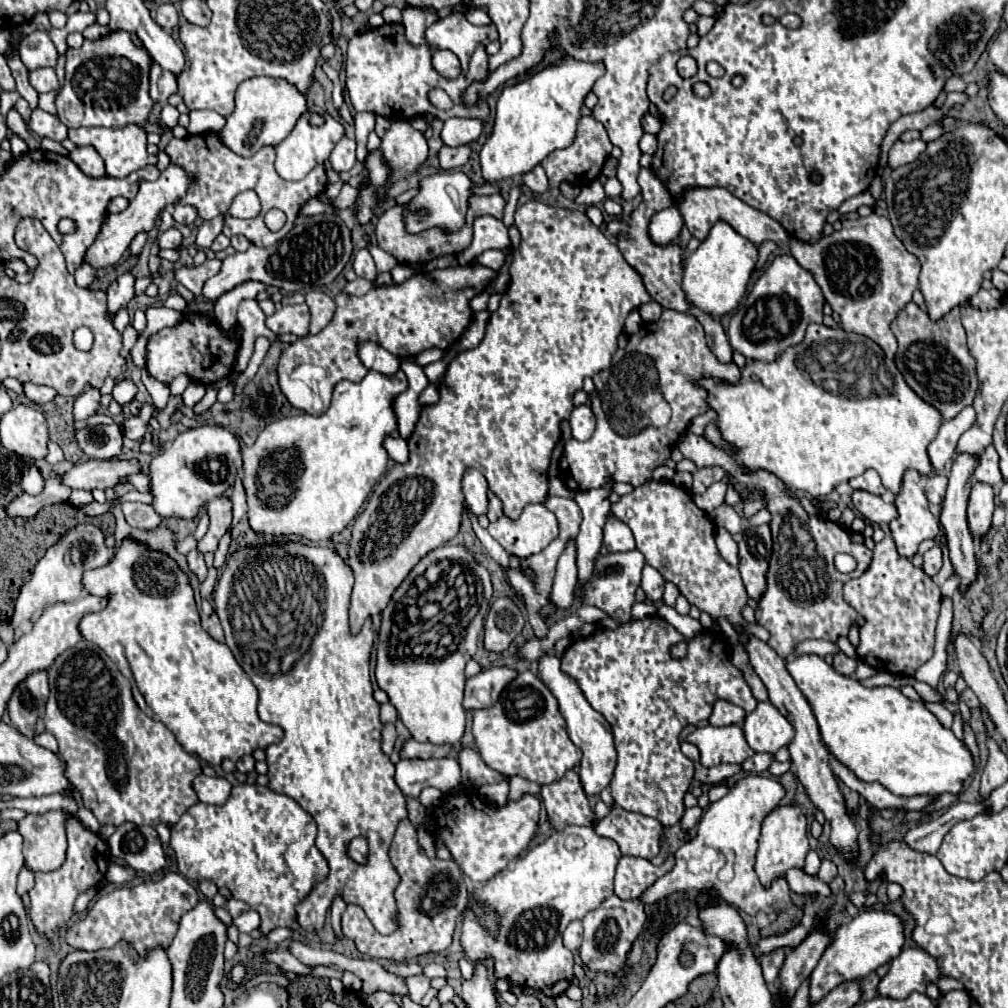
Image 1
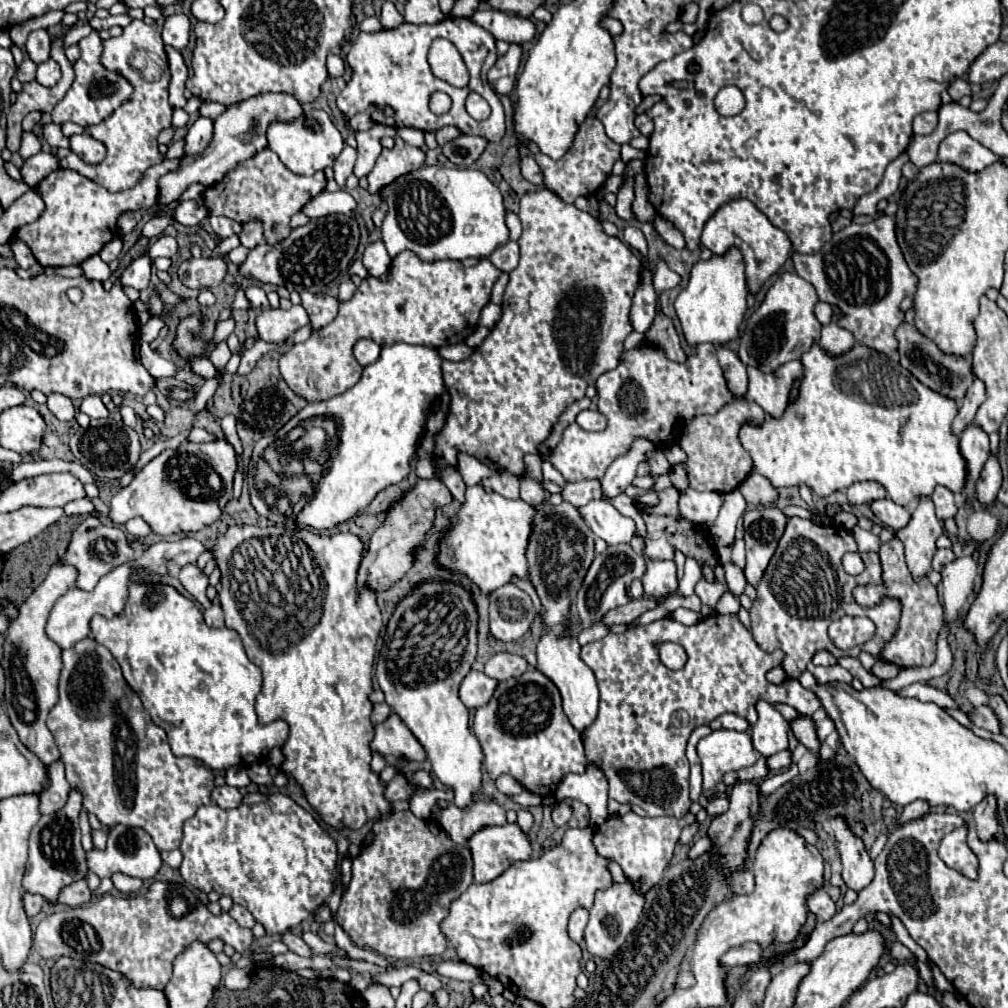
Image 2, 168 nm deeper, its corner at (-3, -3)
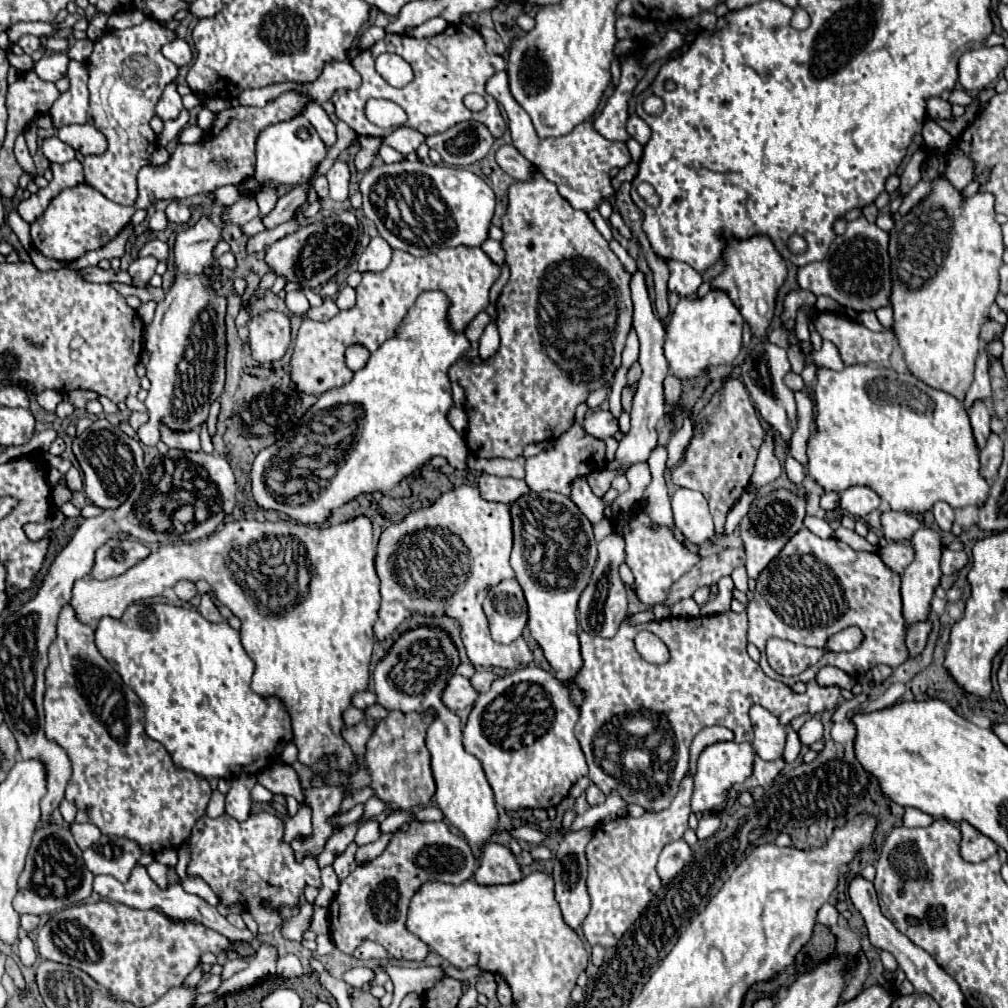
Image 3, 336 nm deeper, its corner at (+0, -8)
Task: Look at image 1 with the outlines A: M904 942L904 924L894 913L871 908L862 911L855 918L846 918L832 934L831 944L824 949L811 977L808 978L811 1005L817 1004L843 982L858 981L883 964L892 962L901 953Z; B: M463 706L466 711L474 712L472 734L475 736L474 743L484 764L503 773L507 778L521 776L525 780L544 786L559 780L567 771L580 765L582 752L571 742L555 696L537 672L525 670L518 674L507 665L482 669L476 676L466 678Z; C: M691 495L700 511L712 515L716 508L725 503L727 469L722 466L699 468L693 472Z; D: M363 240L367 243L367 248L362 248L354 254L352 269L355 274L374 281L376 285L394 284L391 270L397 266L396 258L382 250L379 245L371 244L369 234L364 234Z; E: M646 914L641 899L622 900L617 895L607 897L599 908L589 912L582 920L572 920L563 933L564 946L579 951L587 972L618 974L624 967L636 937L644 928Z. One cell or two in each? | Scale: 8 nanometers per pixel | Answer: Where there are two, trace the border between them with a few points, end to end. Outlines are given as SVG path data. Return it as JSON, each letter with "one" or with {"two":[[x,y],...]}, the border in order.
{"A":"one","B":{"two":[[517,672],[489,707],[473,711]]},"C":{"two":[[725,479],[715,481],[702,492],[692,495]]},"D":{"two":[[367,247],[377,270],[375,281]]},"E":{"two":[[582,920],[582,940],[578,949]]}}

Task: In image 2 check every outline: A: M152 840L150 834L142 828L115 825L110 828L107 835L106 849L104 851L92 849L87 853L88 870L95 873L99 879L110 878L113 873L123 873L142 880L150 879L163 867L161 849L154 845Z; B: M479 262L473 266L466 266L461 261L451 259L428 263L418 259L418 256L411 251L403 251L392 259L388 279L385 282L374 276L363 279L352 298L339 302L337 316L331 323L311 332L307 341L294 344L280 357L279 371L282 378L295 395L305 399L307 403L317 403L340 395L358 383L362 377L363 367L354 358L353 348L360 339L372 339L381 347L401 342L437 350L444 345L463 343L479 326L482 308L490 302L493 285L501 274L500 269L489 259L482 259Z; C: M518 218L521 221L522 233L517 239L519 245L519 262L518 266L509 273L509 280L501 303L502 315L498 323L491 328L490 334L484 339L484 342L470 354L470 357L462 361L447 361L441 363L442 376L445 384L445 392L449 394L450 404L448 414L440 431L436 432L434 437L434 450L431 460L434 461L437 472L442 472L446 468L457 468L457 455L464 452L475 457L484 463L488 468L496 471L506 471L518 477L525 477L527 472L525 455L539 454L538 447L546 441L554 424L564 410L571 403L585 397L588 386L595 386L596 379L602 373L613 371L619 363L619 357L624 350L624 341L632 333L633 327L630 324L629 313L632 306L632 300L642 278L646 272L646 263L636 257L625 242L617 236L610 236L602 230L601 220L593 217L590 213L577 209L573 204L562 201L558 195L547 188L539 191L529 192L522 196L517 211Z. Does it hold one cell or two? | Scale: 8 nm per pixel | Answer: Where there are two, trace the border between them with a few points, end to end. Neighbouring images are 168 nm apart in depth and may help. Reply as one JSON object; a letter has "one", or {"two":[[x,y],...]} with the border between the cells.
{"A":"one","B":"one","C":"one"}

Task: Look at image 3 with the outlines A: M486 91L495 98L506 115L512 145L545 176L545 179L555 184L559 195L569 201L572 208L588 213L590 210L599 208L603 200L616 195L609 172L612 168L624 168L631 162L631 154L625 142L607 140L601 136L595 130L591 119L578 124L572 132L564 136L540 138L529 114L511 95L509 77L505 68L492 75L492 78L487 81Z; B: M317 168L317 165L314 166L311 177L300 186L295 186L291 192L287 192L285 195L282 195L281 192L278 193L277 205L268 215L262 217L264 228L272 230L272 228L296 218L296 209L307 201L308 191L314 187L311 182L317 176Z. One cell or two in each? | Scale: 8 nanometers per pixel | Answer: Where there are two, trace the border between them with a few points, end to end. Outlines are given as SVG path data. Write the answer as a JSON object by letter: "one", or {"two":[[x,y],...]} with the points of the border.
{"A":"one","B":"one"}

